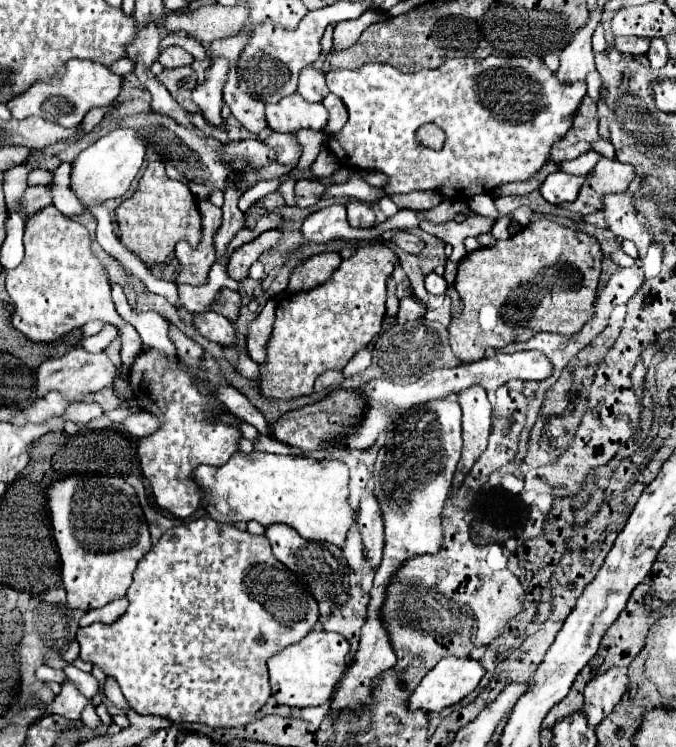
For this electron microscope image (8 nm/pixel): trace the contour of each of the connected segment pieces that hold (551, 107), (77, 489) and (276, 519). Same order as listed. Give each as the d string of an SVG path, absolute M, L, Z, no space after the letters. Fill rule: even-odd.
M488 56L484 60L450 58L442 66L434 68L434 70L420 70L420 72L410 72L410 74L402 74L392 66L374 62L374 64L364 64L358 70L332 70L332 72L326 74L326 82L328 82L330 92L342 94L342 102L346 102L346 108L348 108L348 114L350 114L350 118L348 118L346 126L342 128L342 132L330 136L330 140L328 140L330 150L334 152L334 156L340 162L346 162L346 166L360 168L360 170L380 170L380 172L384 172L390 178L390 182L388 182L388 186L384 190L390 192L390 194L396 194L396 192L408 194L408 192L414 192L414 190L434 190L434 192L440 192L442 196L446 196L450 200L460 200L460 202L468 202L476 194L488 194L488 192L492 192L494 188L498 188L498 186L502 186L506 182L524 182L524 180L532 178L544 164L550 162L552 146L558 140L562 140L566 136L566 132L572 128L574 114L578 112L578 106L580 106L582 98L586 96L586 82L584 80L578 80L578 82L572 82L572 84L562 84L556 78L556 74L550 72L540 58L520 58L520 56L512 56L512 58ZM428 122L436 122L436 126L440 126L444 130L444 134L446 134L446 142L444 142L444 148L440 152L420 148L416 144L414 134L416 134L418 126L428 124Z
M98 474L70 476L56 480L48 488L46 508L50 512L52 534L62 560L62 582L68 592L66 608L92 610L92 608L102 608L116 598L124 598L132 584L132 572L138 560L152 548L148 524L134 488L124 478L118 476L98 476Z
M236 452L224 466L198 466L194 478L200 484L204 498L202 508L218 522L250 522L256 520L262 526L288 524L306 540L326 540L336 546L344 546L348 530L354 526L354 510L348 504L348 466L340 460L314 460L310 456L280 456L266 452Z

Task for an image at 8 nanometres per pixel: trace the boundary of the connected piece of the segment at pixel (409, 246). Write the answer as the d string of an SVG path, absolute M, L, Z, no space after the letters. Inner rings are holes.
M398 230L398 232L390 238L390 242L392 242L394 246L398 246L398 248L410 252L410 254L420 254L422 248L426 246L424 240L420 240L418 236L414 236L414 234L406 232L406 230Z

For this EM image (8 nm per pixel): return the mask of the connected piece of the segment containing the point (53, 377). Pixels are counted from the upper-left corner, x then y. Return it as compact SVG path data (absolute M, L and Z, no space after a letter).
M82 346L70 348L62 358L50 358L38 368L38 384L36 384L36 396L44 398L48 392L60 392L66 400L80 400L88 392L98 392L106 386L112 386L118 376L126 376L128 370L120 372L106 356L106 352L92 354L86 352Z

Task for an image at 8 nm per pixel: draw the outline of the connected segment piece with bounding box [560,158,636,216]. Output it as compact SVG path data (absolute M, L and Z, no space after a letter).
M600 158L596 168L592 170L588 182L582 186L582 192L574 204L560 204L562 208L586 216L590 212L604 208L606 194L620 194L628 190L628 184L634 180L636 170L632 164L622 164L618 160Z

